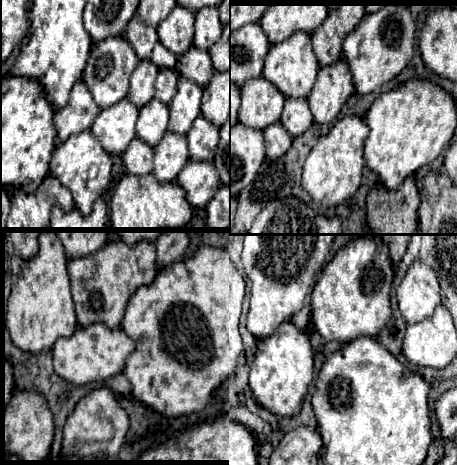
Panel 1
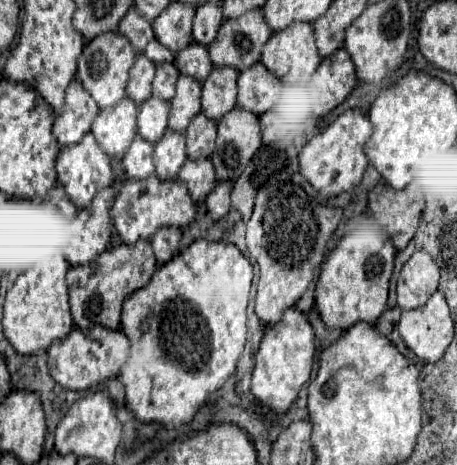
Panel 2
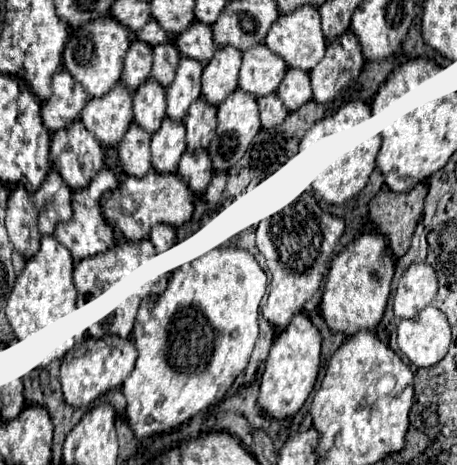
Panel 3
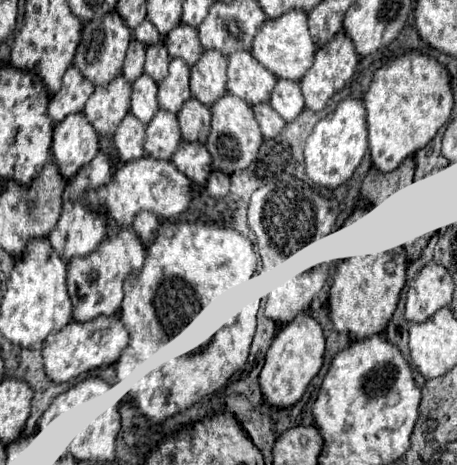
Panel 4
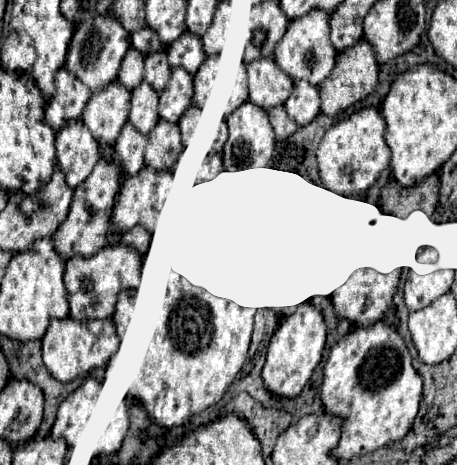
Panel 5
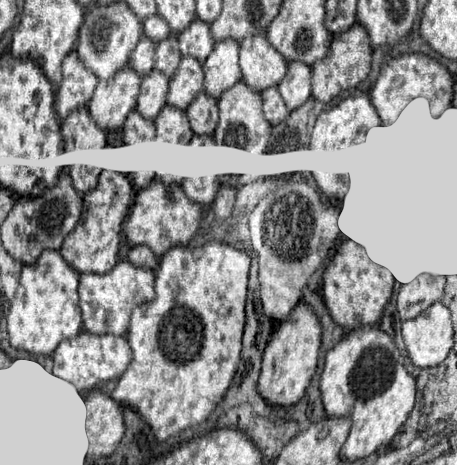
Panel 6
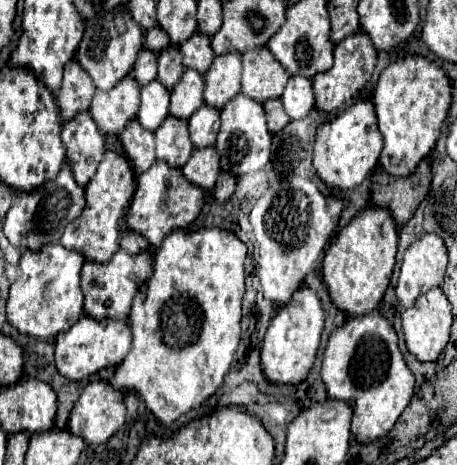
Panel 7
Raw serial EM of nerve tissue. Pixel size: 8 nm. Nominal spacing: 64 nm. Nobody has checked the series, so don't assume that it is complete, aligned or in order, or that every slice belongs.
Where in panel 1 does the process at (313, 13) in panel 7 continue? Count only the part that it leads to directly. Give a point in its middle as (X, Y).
(291, 66)

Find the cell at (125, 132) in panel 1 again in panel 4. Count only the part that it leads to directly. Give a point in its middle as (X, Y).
(106, 107)

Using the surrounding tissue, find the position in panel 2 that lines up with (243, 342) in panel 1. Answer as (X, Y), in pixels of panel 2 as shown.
(247, 335)

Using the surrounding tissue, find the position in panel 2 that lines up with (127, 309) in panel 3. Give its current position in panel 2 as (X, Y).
(114, 298)

